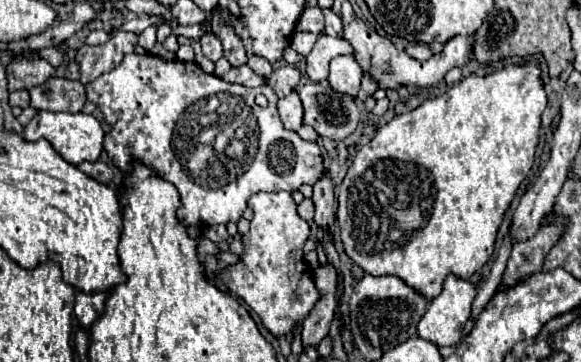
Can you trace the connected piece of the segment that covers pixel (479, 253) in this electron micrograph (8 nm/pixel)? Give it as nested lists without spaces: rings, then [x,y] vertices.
[[[538,60],[506,64],[500,70],[456,82],[438,98],[394,116],[360,148],[338,192],[338,224],[346,254],[368,274],[396,274],[408,286],[436,298],[448,274],[470,278],[494,252],[494,242],[520,182],[534,164],[542,112],[548,96]]]

